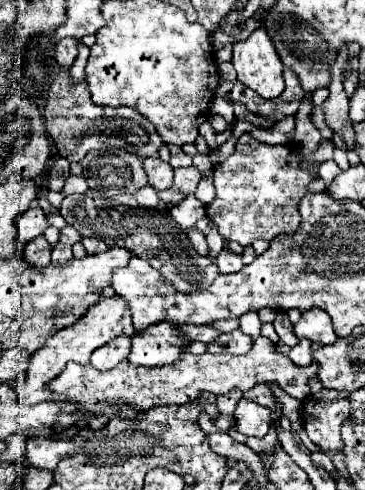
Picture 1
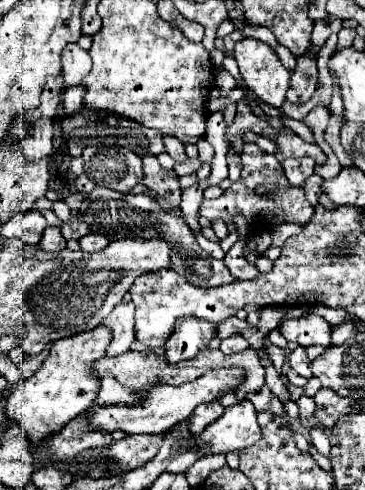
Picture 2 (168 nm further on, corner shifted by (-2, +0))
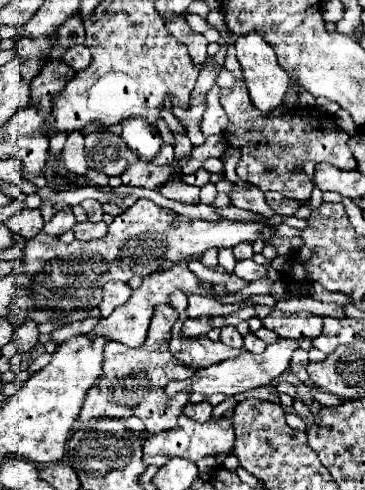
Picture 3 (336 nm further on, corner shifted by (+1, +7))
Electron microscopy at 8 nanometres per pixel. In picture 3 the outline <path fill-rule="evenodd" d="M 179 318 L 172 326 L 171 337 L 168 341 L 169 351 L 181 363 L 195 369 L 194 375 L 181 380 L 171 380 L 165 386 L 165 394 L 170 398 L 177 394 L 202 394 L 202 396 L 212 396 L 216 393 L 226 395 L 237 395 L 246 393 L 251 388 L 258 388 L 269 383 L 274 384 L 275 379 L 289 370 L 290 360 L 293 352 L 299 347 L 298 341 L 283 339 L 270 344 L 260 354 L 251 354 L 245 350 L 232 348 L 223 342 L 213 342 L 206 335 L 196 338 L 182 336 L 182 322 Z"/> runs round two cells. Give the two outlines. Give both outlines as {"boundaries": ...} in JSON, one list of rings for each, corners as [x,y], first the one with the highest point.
{"boundaries":[[[[179,318],[172,326],[168,350],[186,366],[193,367],[195,370],[202,370],[202,368],[212,366],[212,364],[237,358],[247,351],[244,346],[238,349],[229,347],[223,342],[213,342],[206,335],[196,338],[182,336],[181,325],[184,321],[184,319]]],[[[283,339],[270,344],[260,354],[244,352],[237,358],[224,360],[219,364],[212,364],[202,370],[195,370],[190,378],[181,380],[171,380],[165,386],[165,394],[170,398],[177,394],[202,394],[202,396],[212,396],[216,393],[226,395],[237,395],[246,393],[251,388],[258,388],[269,383],[274,384],[275,379],[289,370],[290,360],[293,352],[299,347],[298,341]]]]}

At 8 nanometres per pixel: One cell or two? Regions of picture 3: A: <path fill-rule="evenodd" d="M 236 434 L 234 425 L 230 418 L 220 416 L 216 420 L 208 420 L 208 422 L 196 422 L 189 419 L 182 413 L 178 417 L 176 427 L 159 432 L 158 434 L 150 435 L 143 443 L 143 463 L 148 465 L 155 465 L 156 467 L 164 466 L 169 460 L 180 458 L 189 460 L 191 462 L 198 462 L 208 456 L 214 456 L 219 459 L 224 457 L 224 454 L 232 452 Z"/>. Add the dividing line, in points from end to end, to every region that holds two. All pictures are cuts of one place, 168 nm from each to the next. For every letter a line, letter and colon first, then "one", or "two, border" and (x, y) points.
A: one

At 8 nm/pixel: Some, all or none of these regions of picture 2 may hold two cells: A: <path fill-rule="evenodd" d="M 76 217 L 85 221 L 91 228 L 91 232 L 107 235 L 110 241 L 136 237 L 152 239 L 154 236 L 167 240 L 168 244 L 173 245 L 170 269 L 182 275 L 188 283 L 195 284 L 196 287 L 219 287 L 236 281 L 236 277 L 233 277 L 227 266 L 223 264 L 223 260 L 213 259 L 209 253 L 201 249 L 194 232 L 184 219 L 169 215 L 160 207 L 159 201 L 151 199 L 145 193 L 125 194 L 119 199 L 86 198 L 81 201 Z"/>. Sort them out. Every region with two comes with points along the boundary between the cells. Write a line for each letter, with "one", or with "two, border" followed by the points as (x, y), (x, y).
A: one

